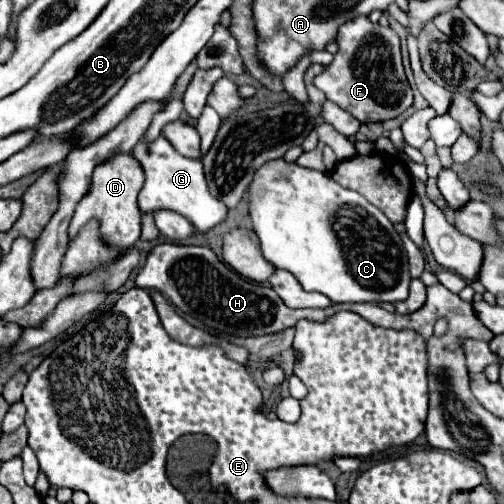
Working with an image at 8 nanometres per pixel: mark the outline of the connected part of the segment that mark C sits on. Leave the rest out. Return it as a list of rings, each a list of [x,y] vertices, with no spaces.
[[[282,158],[260,166],[248,190],[248,212],[264,258],[276,268],[288,270],[304,290],[320,292],[332,302],[398,302],[408,298],[410,274],[404,244],[392,222],[364,196],[342,188],[326,172],[302,168]]]

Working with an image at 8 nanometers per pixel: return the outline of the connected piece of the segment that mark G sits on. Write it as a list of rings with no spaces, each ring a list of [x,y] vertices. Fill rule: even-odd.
[[[158,136],[152,144],[144,144],[144,140],[140,140],[134,146],[132,154],[142,164],[146,174],[146,184],[138,194],[138,206],[142,212],[154,212],[158,208],[176,210],[182,216],[186,216],[200,232],[214,228],[218,222],[226,218],[228,208],[220,200],[210,196],[200,160],[192,160],[178,154],[164,136]]]

